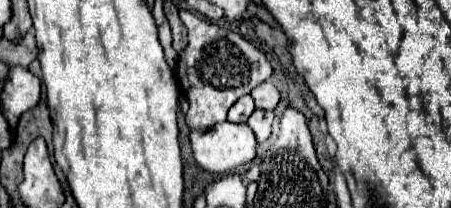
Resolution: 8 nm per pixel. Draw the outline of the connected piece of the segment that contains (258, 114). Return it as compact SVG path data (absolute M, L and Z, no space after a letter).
M254 110L252 116L248 118L246 124L252 128L258 144L262 144L262 142L266 142L270 138L272 120L274 120L274 112L268 112L268 110Z

